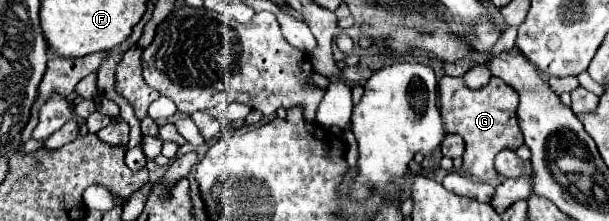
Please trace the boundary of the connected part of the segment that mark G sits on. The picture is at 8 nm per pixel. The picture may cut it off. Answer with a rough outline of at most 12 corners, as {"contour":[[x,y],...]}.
{"contour":[[443,76],[447,134],[465,140],[463,172],[497,176],[493,158],[523,144],[517,94]]}

